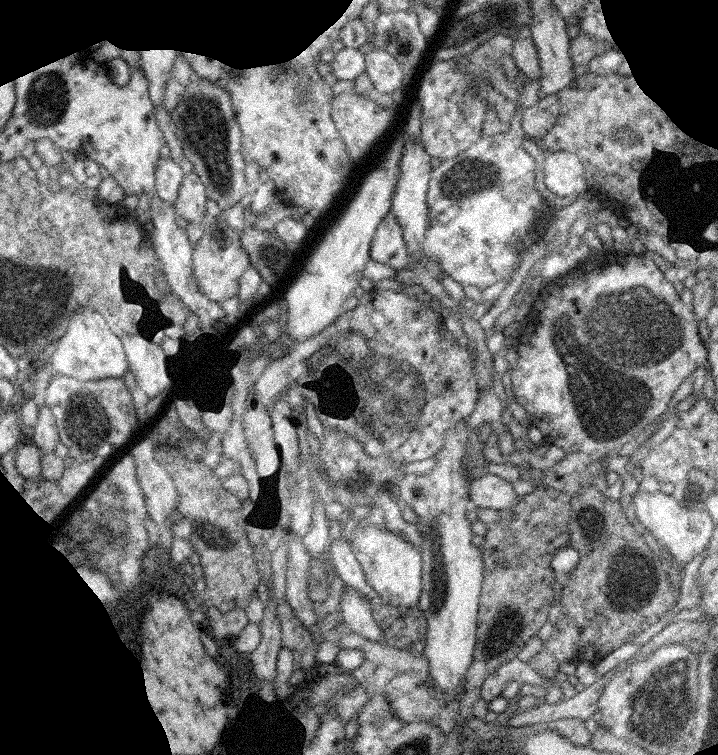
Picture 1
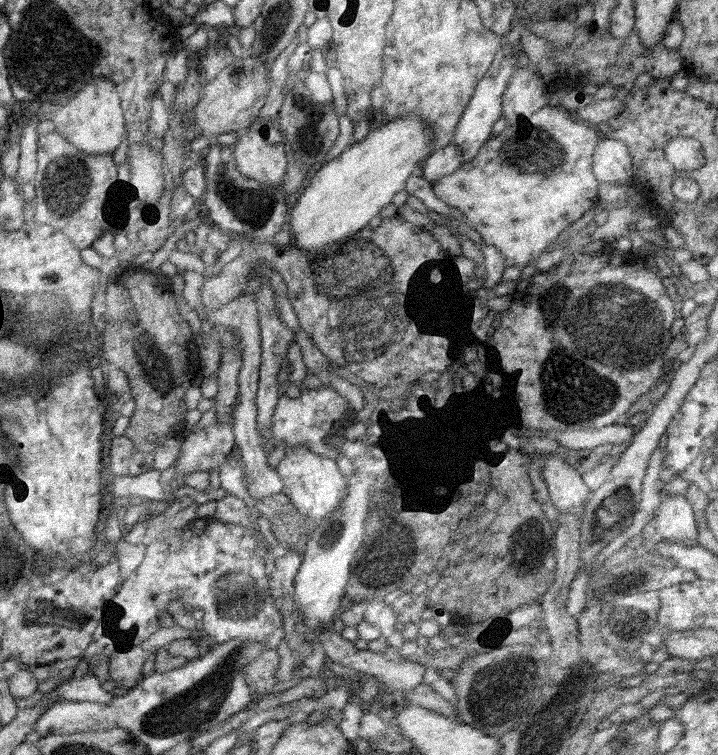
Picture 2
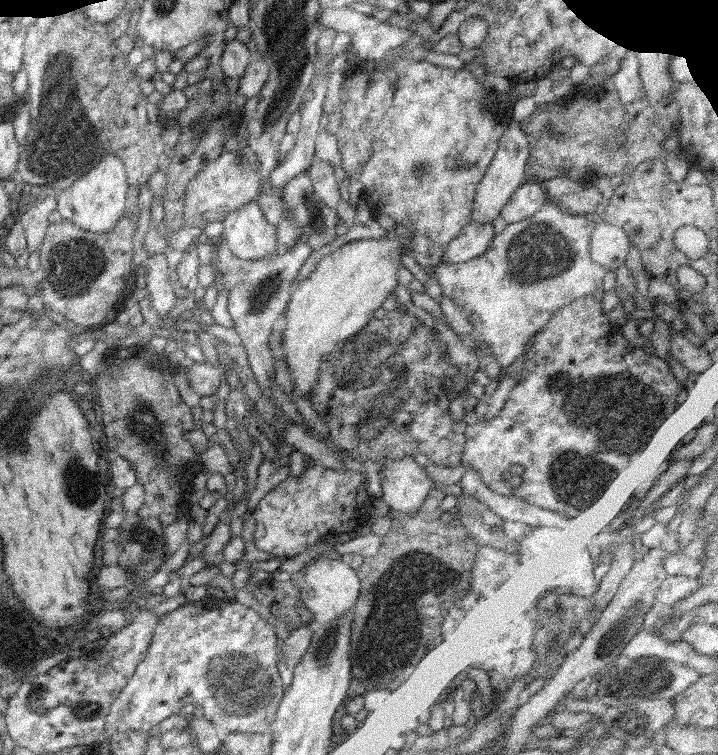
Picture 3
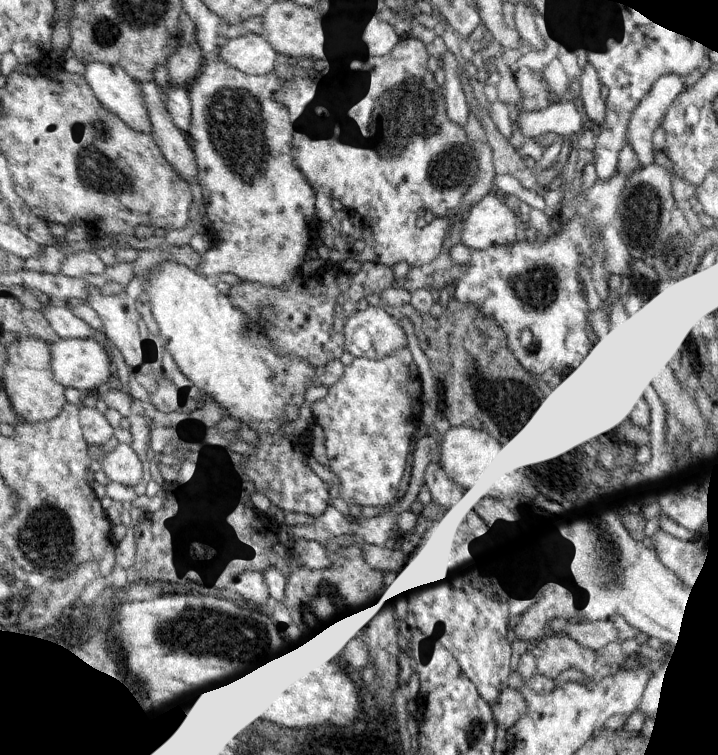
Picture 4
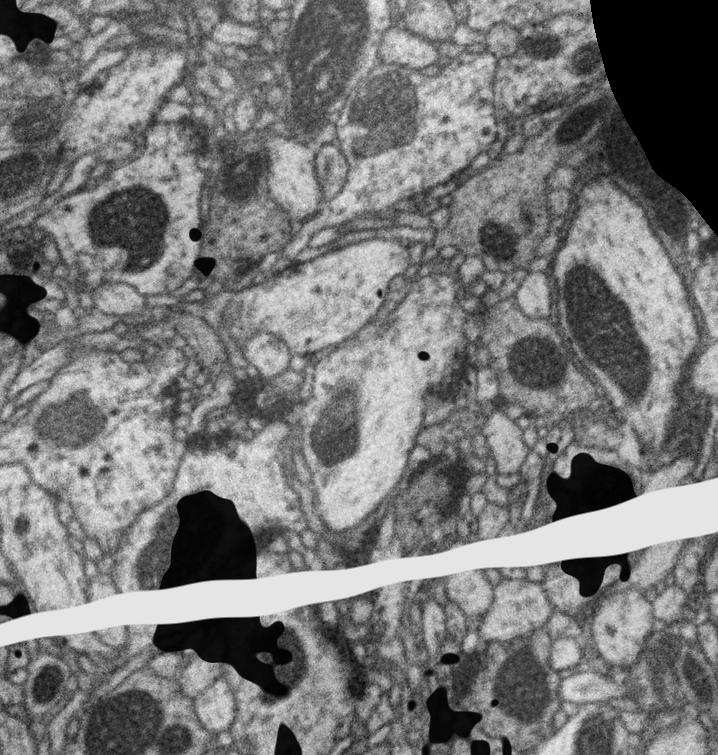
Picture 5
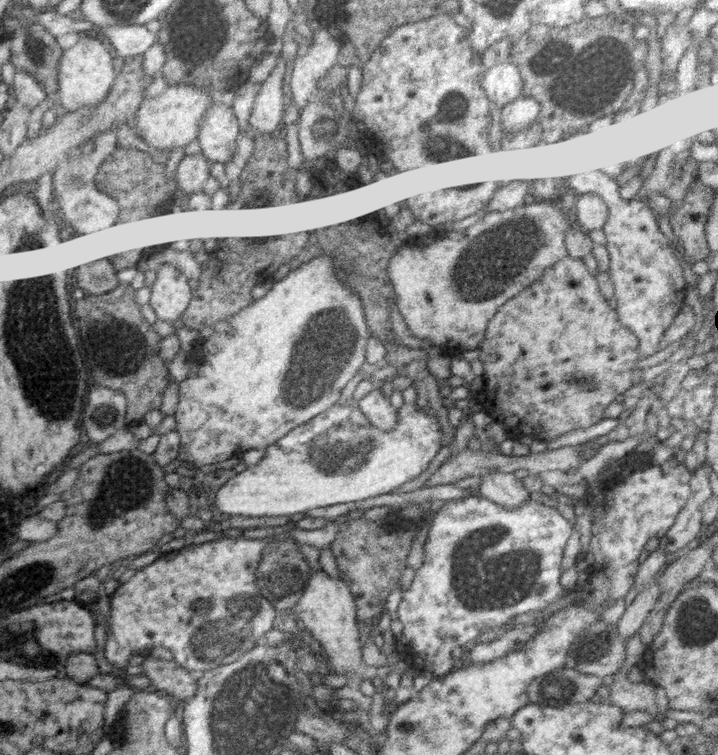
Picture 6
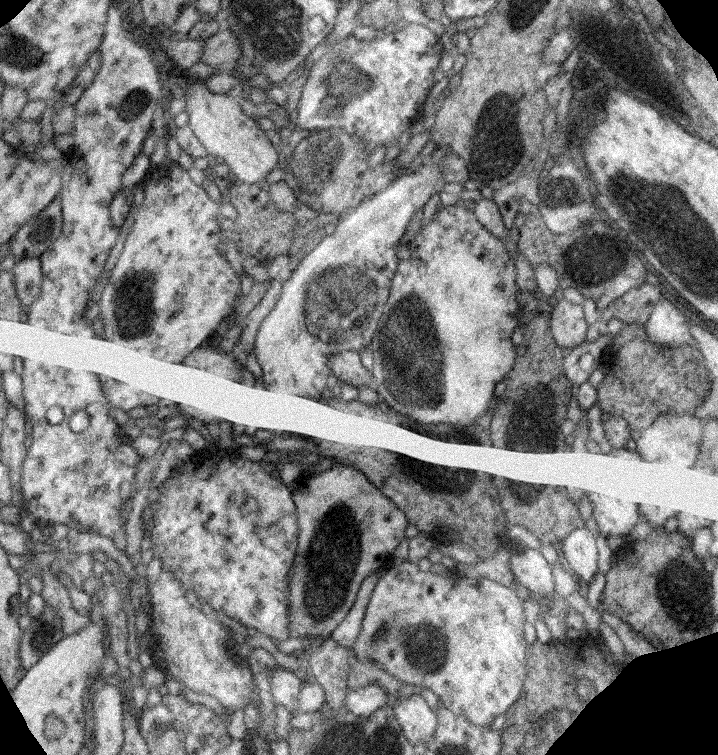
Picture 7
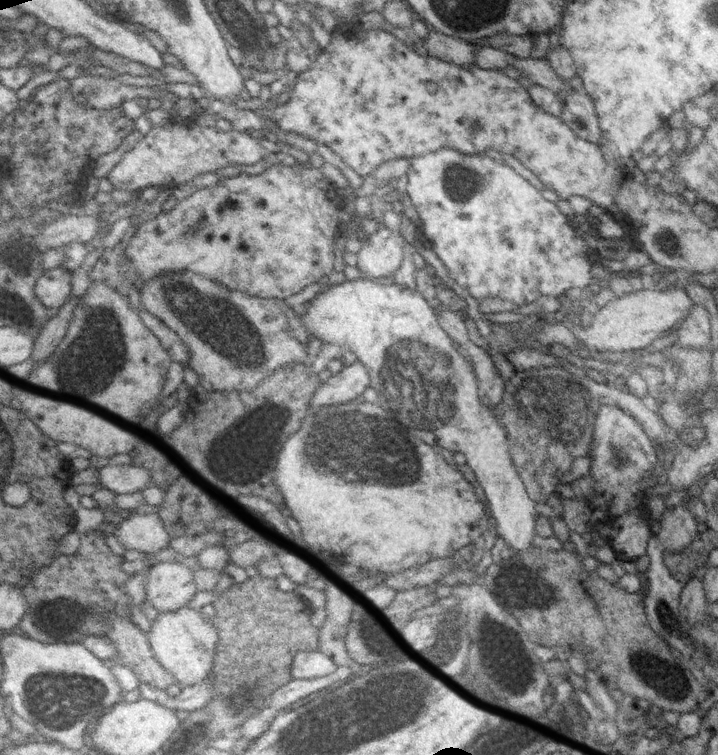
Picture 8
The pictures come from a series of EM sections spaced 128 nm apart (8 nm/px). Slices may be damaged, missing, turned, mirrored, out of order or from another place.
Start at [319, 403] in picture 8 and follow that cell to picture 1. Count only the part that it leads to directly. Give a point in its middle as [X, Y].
[491, 492]

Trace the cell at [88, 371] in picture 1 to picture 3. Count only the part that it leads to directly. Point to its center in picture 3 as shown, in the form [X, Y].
[97, 202]

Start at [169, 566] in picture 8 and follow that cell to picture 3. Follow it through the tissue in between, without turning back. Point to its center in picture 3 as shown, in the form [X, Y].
[248, 231]

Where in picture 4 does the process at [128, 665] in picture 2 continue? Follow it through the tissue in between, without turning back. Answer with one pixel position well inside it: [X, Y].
[509, 705]

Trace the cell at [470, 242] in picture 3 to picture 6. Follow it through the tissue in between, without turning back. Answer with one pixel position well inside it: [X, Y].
[519, 117]

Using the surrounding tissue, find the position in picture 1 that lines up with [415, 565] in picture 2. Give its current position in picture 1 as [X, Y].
[531, 622]

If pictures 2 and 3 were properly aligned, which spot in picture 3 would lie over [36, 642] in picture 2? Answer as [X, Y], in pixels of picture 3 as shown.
[43, 733]

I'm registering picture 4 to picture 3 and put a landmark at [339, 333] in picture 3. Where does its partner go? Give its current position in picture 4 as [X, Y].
[219, 326]

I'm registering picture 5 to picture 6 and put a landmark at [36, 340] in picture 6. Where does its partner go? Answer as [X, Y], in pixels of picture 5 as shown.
[622, 357]

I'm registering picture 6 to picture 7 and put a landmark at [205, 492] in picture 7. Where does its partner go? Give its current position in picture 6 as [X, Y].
[541, 399]

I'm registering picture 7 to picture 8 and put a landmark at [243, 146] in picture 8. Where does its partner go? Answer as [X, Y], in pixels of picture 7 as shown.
[166, 575]

